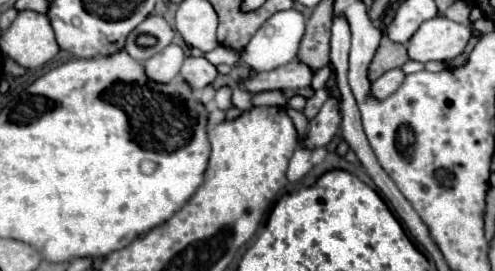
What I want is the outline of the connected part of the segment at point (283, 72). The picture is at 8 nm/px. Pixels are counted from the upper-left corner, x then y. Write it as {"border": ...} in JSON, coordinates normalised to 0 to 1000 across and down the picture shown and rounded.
{"border":[[[584,229],[580,244],[543,258],[543,266],[523,266],[511,288],[499,288],[487,325],[503,339],[535,339],[535,332],[572,332],[572,325],[616,325],[632,295],[632,258],[608,229]]]}

